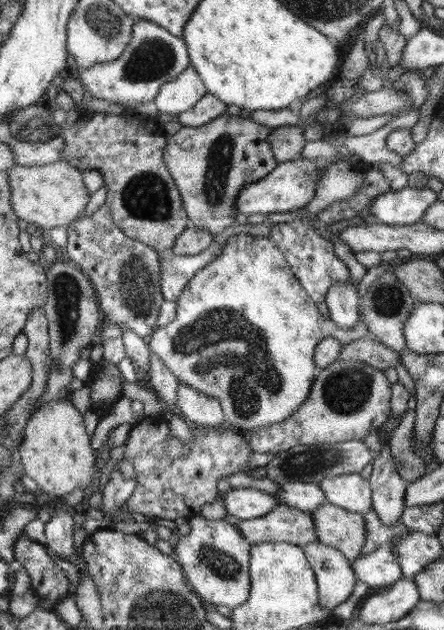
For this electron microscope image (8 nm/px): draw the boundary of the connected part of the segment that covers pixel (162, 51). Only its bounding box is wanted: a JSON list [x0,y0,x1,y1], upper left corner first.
[76,19,190,106]

